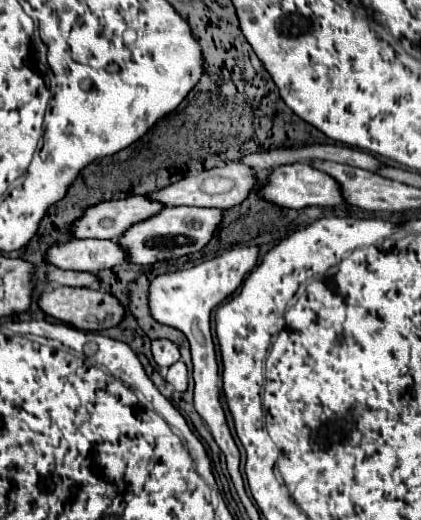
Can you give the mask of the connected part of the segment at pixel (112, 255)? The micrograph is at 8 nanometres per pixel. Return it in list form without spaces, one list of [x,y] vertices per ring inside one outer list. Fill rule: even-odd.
[[[69,240],[51,244],[45,262],[61,270],[99,272],[125,262],[125,252],[113,240]]]

